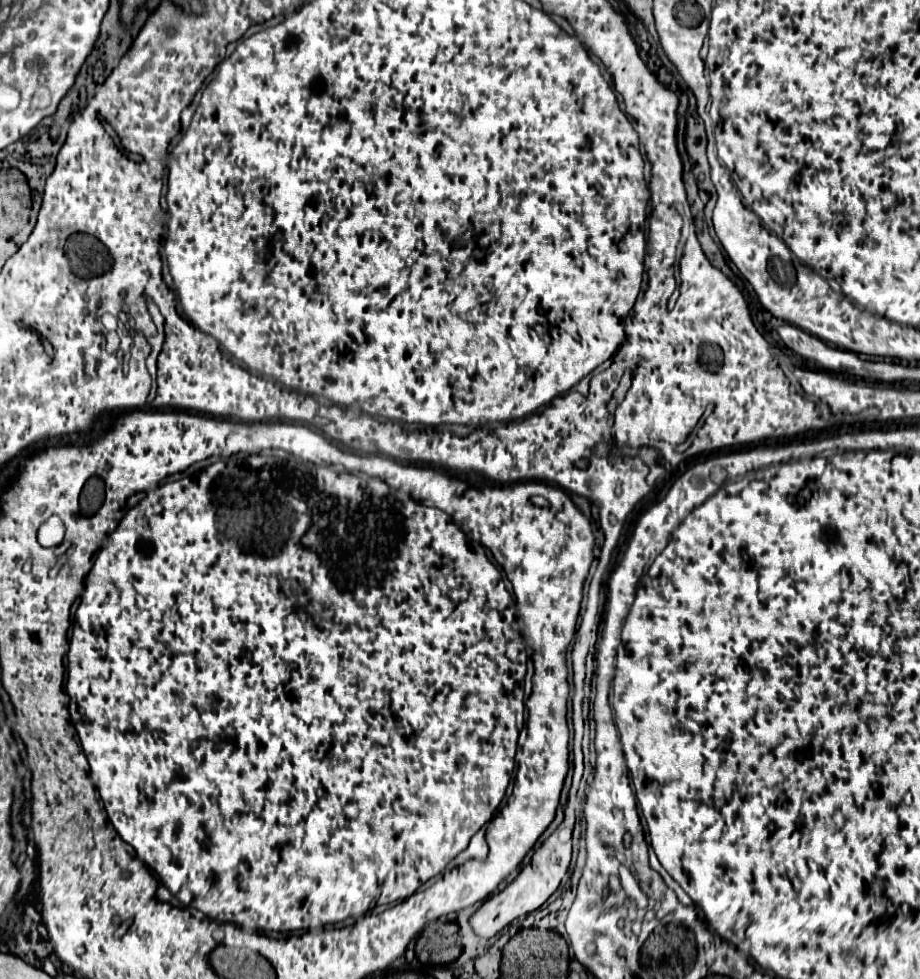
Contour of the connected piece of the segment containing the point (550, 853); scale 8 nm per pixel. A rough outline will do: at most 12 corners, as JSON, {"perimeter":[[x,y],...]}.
{"perimeter":[[545,840],[519,874],[471,916],[491,938],[559,888],[571,840]]}

